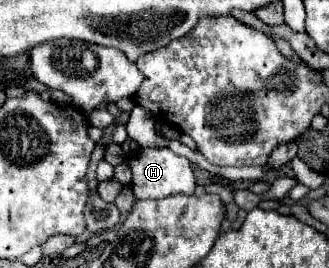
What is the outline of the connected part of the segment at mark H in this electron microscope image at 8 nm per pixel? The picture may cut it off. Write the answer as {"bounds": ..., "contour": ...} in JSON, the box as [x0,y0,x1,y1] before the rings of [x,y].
{"bounds":[127,148,195,200],"contour":[[[141,148],[137,154],[133,154],[127,160],[129,168],[131,168],[131,186],[133,186],[133,194],[139,200],[147,200],[147,198],[165,198],[171,194],[193,194],[195,190],[195,176],[193,176],[193,168],[191,162],[185,156],[177,156],[173,154],[169,148]]]}

